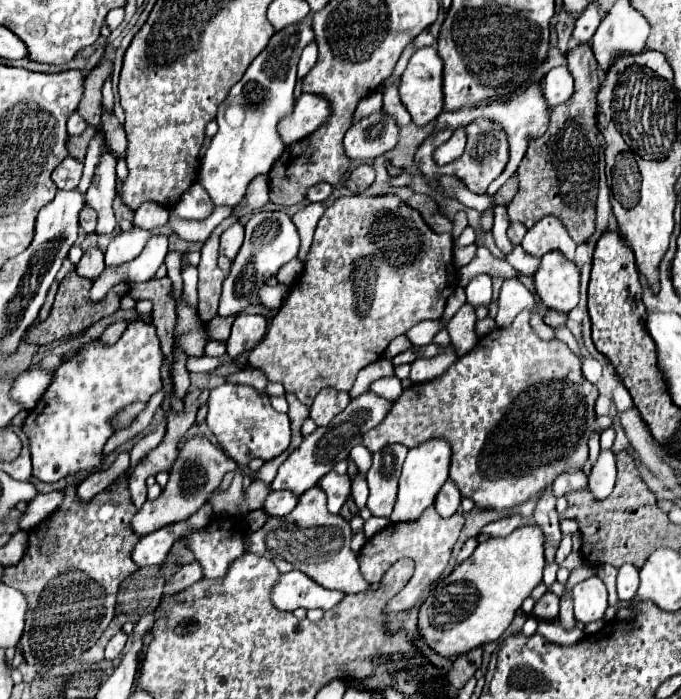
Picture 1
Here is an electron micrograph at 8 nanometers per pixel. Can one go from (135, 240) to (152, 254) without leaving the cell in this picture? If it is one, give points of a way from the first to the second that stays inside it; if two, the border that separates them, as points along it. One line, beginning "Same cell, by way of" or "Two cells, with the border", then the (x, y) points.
Two cells, with the border (105, 266), (131, 262), (142, 253), (146, 244), (154, 236), (169, 236)

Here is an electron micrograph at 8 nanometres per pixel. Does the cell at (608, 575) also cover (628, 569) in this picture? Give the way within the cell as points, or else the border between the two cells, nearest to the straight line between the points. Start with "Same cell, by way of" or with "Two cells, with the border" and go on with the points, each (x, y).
Two cells, with the border (619, 569), (616, 584), (617, 594), (620, 600)

